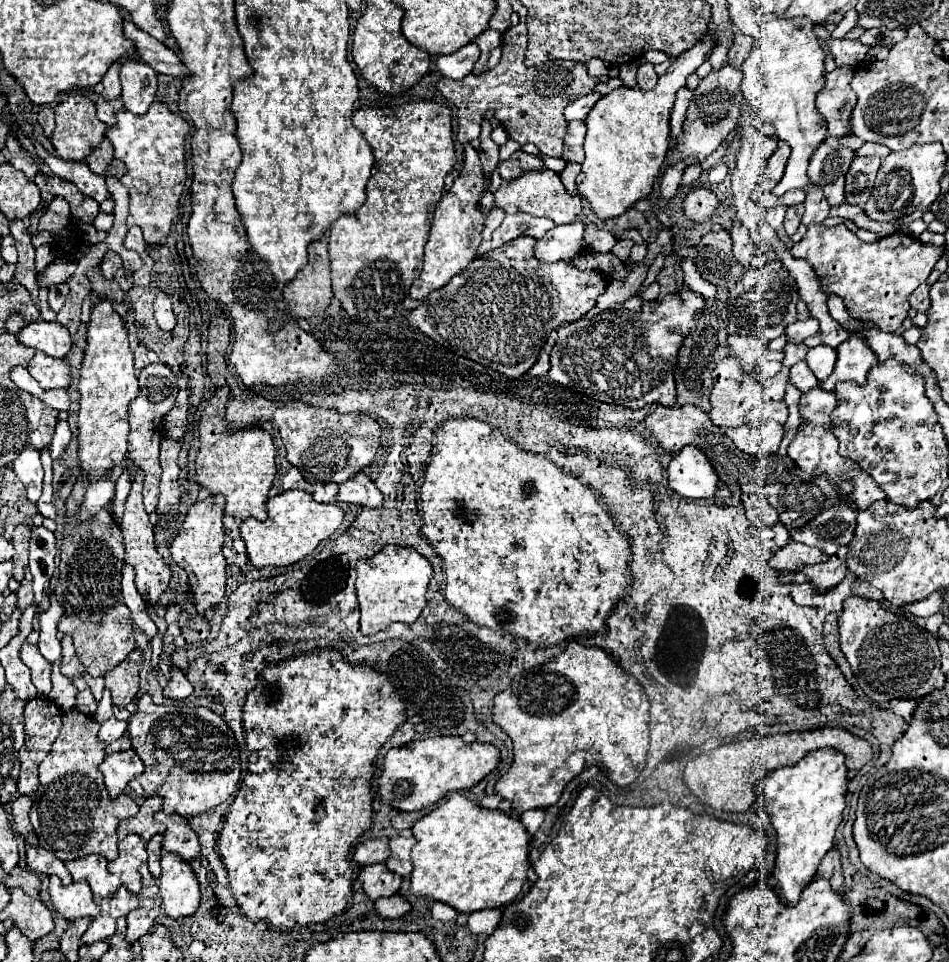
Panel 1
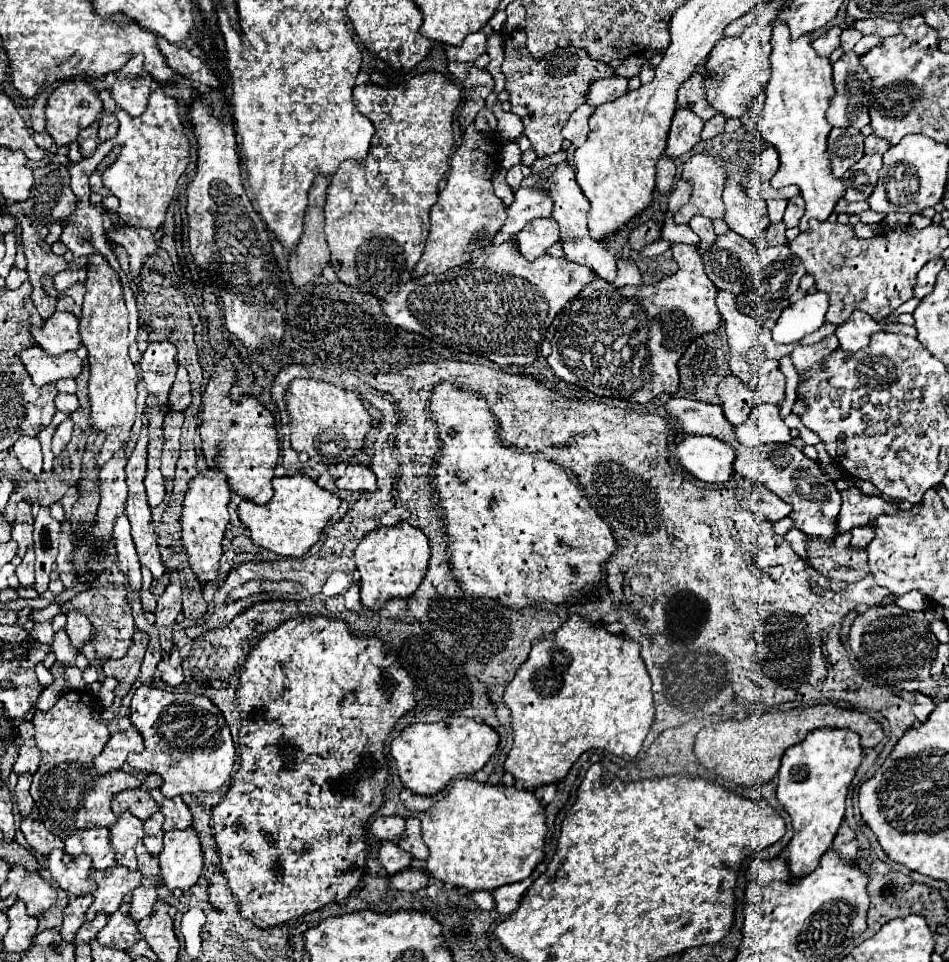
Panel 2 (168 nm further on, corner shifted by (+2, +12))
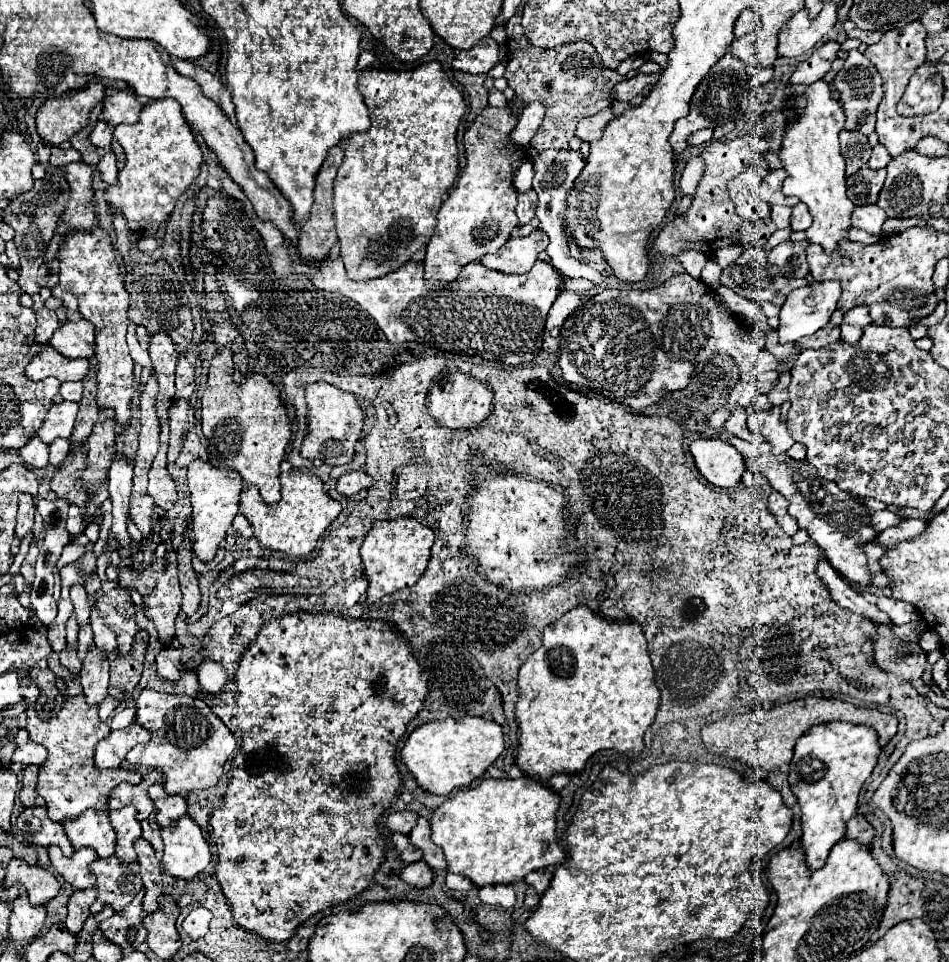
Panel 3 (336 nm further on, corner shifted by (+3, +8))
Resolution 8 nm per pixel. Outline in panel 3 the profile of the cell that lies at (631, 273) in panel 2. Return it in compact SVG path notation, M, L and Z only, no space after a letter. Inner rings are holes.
M547 149L547 151L541 151L537 157L533 157L533 169L535 169L535 179L533 179L533 189L537 191L539 195L539 201L537 201L537 219L541 223L541 229L549 235L551 243L547 247L547 253L551 255L551 265L559 271L563 271L563 275L567 277L583 277L583 279L589 279L593 283L601 283L605 281L605 273L599 273L597 269L577 261L575 257L571 257L569 253L569 243L567 243L567 237L565 237L565 231L563 231L563 225L561 225L561 215L565 213L565 199L567 199L567 193L571 191L573 187L573 181L577 179L577 175L581 173L581 169L585 167L585 159L581 155L581 151L557 151L557 149Z

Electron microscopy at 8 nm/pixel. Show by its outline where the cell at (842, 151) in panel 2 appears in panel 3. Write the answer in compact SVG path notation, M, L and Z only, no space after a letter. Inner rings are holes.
M841 131L841 153L847 161L847 175L857 173L863 165L867 165L871 157L871 145L867 135L859 131Z

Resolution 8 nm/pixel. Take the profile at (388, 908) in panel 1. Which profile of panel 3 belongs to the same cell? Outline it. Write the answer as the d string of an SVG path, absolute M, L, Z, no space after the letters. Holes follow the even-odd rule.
M415 861L401 871L401 879L415 887L429 887L433 881L433 871L425 861Z

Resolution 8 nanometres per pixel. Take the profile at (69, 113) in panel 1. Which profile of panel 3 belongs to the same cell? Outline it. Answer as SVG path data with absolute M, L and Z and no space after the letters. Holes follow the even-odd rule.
M101 85L69 91L63 97L47 99L37 109L37 131L49 145L59 145L89 123L89 111L101 101Z

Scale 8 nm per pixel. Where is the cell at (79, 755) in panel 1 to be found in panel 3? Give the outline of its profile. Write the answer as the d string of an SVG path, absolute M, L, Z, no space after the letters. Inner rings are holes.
M85 695L69 697L63 709L53 715L49 721L41 719L35 709L27 709L27 731L31 741L47 747L49 757L41 765L37 793L47 801L47 811L53 821L67 821L81 815L85 809L107 809L107 797L113 787L123 781L139 783L143 777L135 771L117 767L117 769L97 769L93 763L95 745L111 733L109 725L103 723L97 715L97 705L89 705Z

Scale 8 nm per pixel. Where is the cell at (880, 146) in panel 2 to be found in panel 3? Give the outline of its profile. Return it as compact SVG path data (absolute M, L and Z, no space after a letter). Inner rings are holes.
M875 145L873 155L869 159L869 167L871 169L883 169L883 167L887 167L889 161L891 161L891 155L887 153L887 149L883 145Z

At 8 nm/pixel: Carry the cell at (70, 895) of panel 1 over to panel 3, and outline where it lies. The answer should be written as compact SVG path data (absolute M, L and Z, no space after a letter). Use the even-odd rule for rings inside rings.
M51 845L49 849L49 859L53 869L67 881L73 885L73 889L87 889L87 887L95 887L95 875L89 871L89 863L97 859L95 849L83 847L79 851L73 851L69 857L61 853L59 847Z

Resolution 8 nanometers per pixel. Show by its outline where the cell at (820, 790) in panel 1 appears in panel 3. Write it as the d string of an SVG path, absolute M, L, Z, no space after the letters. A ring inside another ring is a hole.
M843 721L823 723L813 725L797 739L795 755L789 765L789 781L803 813L801 845L807 851L809 869L821 869L831 847L845 837L847 821L857 813L859 791L873 773L879 755L881 745L877 731L867 725Z

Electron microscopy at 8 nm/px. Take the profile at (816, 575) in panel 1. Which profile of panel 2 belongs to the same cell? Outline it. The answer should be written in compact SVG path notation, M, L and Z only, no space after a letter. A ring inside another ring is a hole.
M868 525L866 527L854 527L850 533L852 533L850 545L858 547L858 549L864 549L872 541L872 537L874 537L874 531L868 529Z

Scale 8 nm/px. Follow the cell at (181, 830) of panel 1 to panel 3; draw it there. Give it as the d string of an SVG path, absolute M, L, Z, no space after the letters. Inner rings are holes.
M153 783L149 787L149 797L157 807L157 823L159 827L167 827L175 823L183 813L187 813L187 801L181 795L169 795L163 789L163 783Z

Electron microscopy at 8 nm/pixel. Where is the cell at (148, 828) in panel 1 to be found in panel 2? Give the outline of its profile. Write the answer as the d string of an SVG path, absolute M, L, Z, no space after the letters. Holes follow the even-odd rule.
M140 787L140 789L128 789L120 795L116 795L116 799L112 801L112 811L114 811L114 815L132 813L134 817L146 821L160 809L158 809L156 801L150 797L150 791L146 787Z

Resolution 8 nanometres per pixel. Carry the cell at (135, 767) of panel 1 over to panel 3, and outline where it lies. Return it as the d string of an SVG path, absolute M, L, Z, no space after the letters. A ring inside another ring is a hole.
M133 721L133 723L127 725L125 729L111 731L111 733L103 739L103 743L99 743L99 745L95 747L95 765L97 765L99 769L119 767L131 747L135 747L137 743L147 743L149 739L151 739L149 731L143 729L137 721Z

